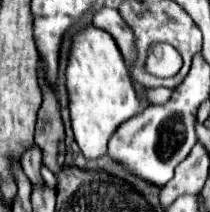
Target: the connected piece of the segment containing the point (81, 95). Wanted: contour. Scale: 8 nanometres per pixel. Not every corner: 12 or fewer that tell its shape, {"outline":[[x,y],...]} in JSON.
{"outline":[[74,36],[70,118],[88,162],[144,110],[114,38]]}

